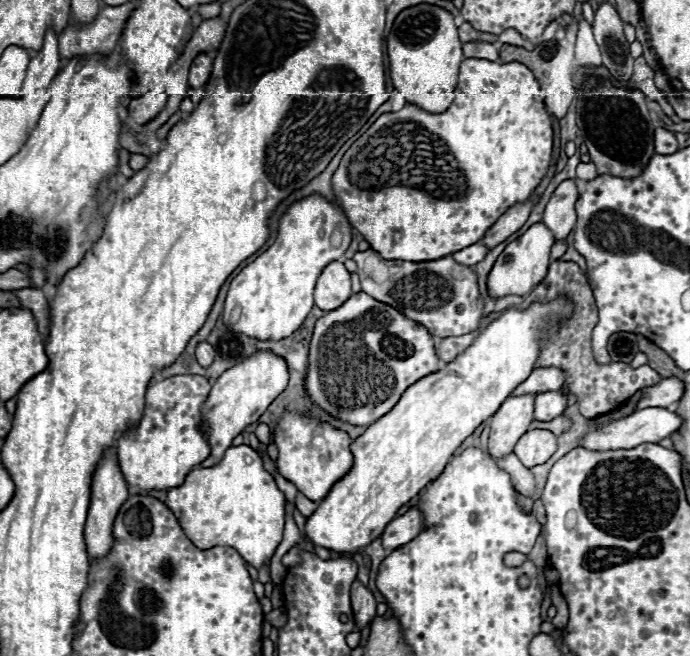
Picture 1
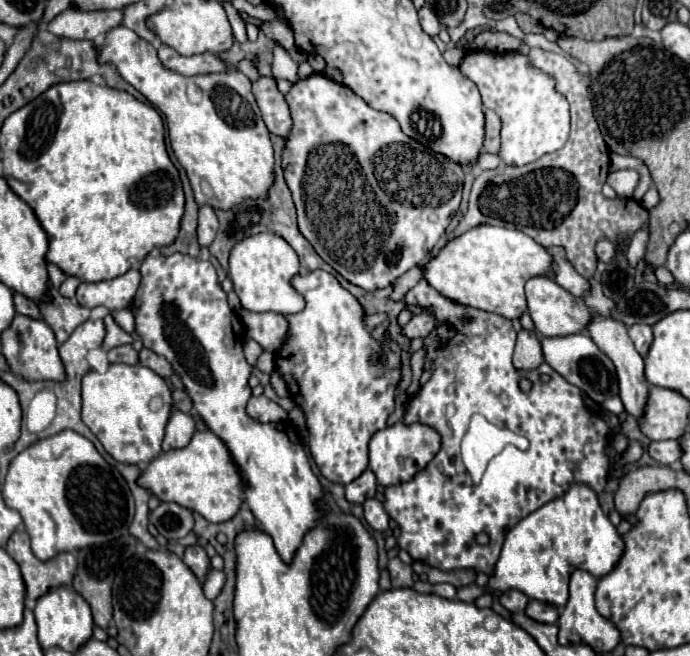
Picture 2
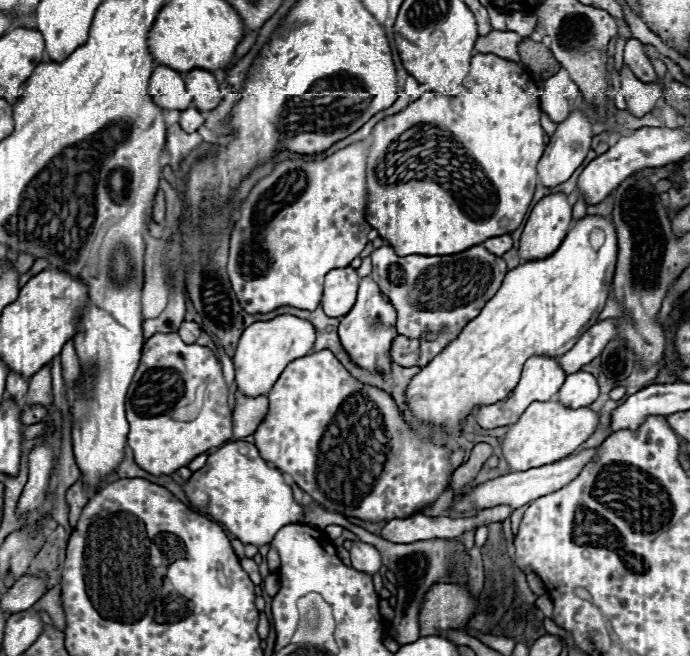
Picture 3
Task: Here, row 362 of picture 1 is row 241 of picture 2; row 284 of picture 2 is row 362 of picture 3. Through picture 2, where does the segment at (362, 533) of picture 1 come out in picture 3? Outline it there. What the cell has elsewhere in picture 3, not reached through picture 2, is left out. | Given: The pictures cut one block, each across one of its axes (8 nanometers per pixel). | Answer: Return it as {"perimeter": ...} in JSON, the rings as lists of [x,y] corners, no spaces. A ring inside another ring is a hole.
{"perimeter":[[[598,214],[584,216],[570,228],[570,232],[566,234],[566,238],[562,240],[562,244],[554,254],[542,260],[522,262],[516,268],[512,268],[506,274],[496,296],[486,302],[482,312],[464,326],[458,338],[452,340],[442,350],[442,354],[438,354],[426,368],[422,368],[412,378],[406,390],[408,408],[412,410],[412,414],[418,420],[440,426],[444,432],[450,434],[460,432],[470,412],[474,412],[478,406],[504,400],[516,388],[522,366],[530,356],[562,356],[578,342],[578,336],[582,336],[592,324],[596,324],[598,314],[604,310],[606,300],[610,296],[614,270],[616,270],[616,228],[612,226],[612,220]]]}

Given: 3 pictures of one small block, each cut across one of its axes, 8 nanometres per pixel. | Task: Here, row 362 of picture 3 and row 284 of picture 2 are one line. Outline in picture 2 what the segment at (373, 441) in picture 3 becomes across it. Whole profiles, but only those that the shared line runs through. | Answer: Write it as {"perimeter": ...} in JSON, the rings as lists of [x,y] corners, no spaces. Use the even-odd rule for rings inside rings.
{"perimeter":[[[300,272],[290,284],[304,296],[306,306],[302,312],[286,316],[288,332],[274,358],[276,370],[288,384],[290,398],[306,414],[310,454],[322,476],[330,482],[348,484],[368,468],[368,442],[374,432],[386,426],[388,416],[394,412],[394,396],[402,374],[400,346],[388,340],[388,314],[368,314],[330,272]]]}

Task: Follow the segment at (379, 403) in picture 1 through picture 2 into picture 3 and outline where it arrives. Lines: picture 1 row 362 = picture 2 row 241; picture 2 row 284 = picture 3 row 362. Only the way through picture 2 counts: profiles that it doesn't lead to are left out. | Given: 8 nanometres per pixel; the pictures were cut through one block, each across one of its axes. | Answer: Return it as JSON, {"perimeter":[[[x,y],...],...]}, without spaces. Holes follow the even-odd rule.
{"perimeter":[[[366,276],[360,280],[360,288],[358,288],[358,300],[352,306],[352,310],[342,318],[340,326],[338,326],[338,334],[342,340],[342,346],[346,348],[346,352],[350,354],[350,358],[370,370],[370,372],[388,372],[390,370],[390,344],[396,338],[396,310],[394,306],[388,302],[388,298],[380,292],[378,284]]]}

